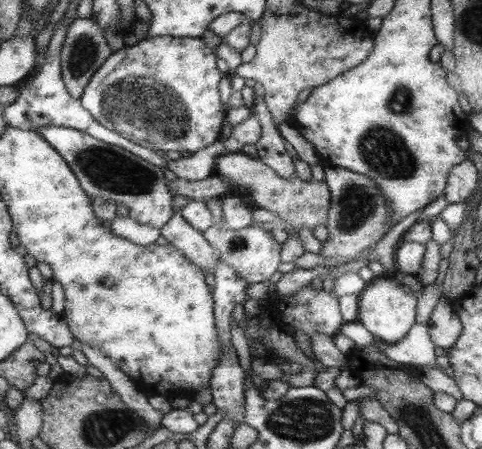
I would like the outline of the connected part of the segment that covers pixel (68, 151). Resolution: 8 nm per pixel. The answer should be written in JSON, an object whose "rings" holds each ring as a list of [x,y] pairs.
{"rings":[[[44,126],[36,128],[36,133],[43,137],[52,148],[59,152],[67,161],[67,167],[75,173],[83,191],[93,200],[98,198],[113,200],[114,203],[128,208],[128,217],[138,223],[160,228],[172,218],[174,212],[171,208],[173,194],[164,178],[161,168],[142,160],[127,149],[118,148],[96,140],[88,133],[73,128],[58,126]]]}

